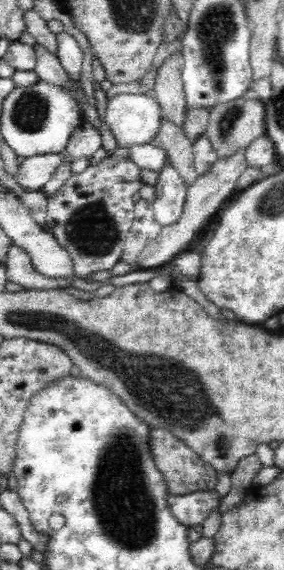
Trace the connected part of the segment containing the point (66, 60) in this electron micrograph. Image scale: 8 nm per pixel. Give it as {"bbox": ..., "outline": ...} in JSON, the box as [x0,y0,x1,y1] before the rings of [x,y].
{"bbox":[55,29,83,82],"outline":[[[65,29],[57,34],[57,48],[55,54],[63,71],[73,80],[79,82],[81,66],[83,65],[83,52],[78,38],[74,32]]]}

